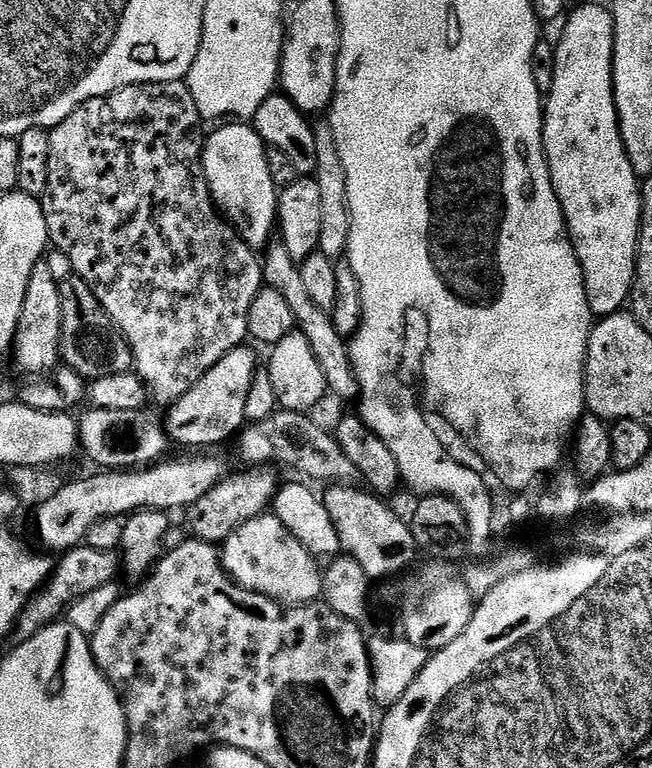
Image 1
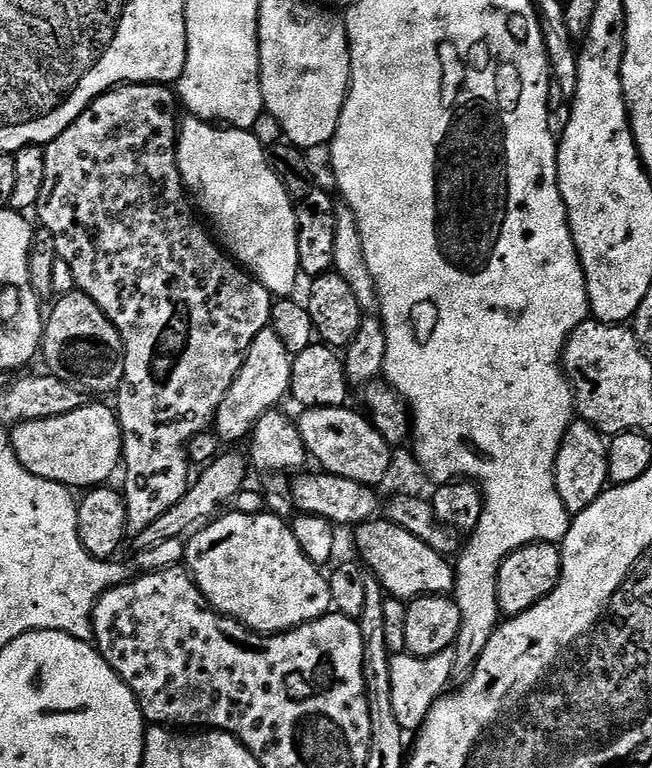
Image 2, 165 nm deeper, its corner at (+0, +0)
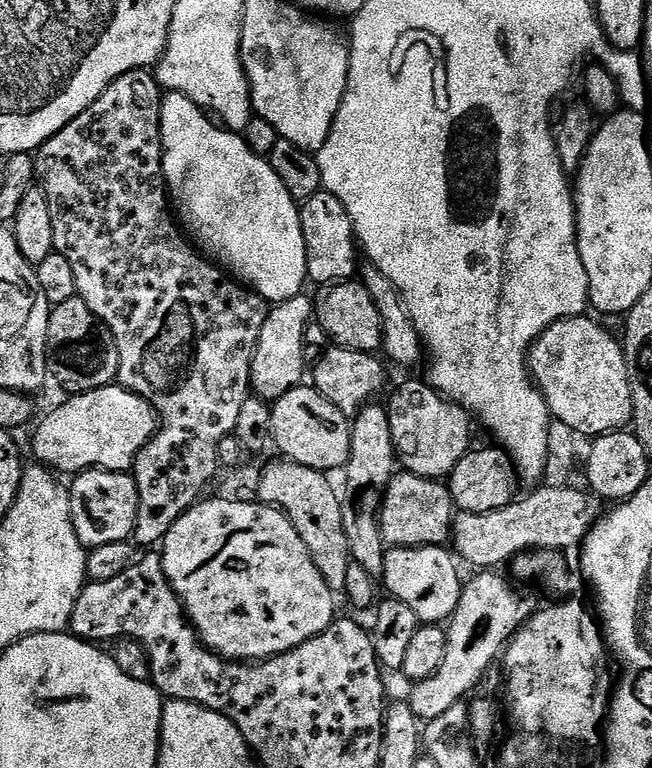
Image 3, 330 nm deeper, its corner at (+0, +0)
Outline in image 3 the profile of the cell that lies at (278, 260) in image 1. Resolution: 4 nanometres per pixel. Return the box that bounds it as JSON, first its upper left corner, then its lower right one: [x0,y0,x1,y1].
[387,380,474,481]

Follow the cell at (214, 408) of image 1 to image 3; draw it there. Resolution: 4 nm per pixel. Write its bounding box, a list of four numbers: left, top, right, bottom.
[251,294,314,402]

